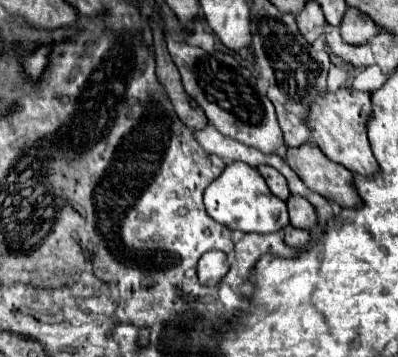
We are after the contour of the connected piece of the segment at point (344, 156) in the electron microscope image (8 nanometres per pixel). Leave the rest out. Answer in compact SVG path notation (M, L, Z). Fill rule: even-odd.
M338 89L336 93L328 91L326 95L320 95L318 101L310 107L312 137L322 149L322 153L328 159L344 165L348 171L364 177L374 177L380 173L380 165L374 159L366 137L366 123L370 121L370 111L370 93L362 93L356 89Z

